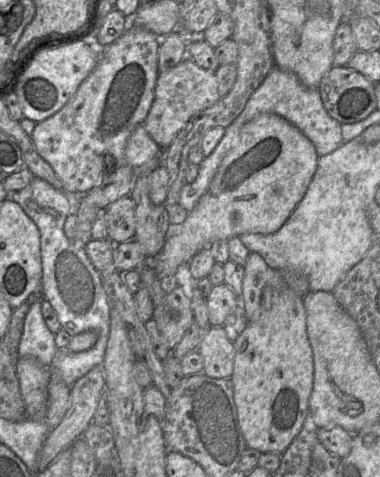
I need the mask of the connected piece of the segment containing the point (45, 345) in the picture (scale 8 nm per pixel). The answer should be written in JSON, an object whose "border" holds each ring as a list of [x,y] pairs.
{"border":[[[41,296],[33,297],[24,320],[23,333],[18,347],[21,357],[33,357],[43,366],[51,366],[59,350],[55,334],[46,325],[41,309]]]}

